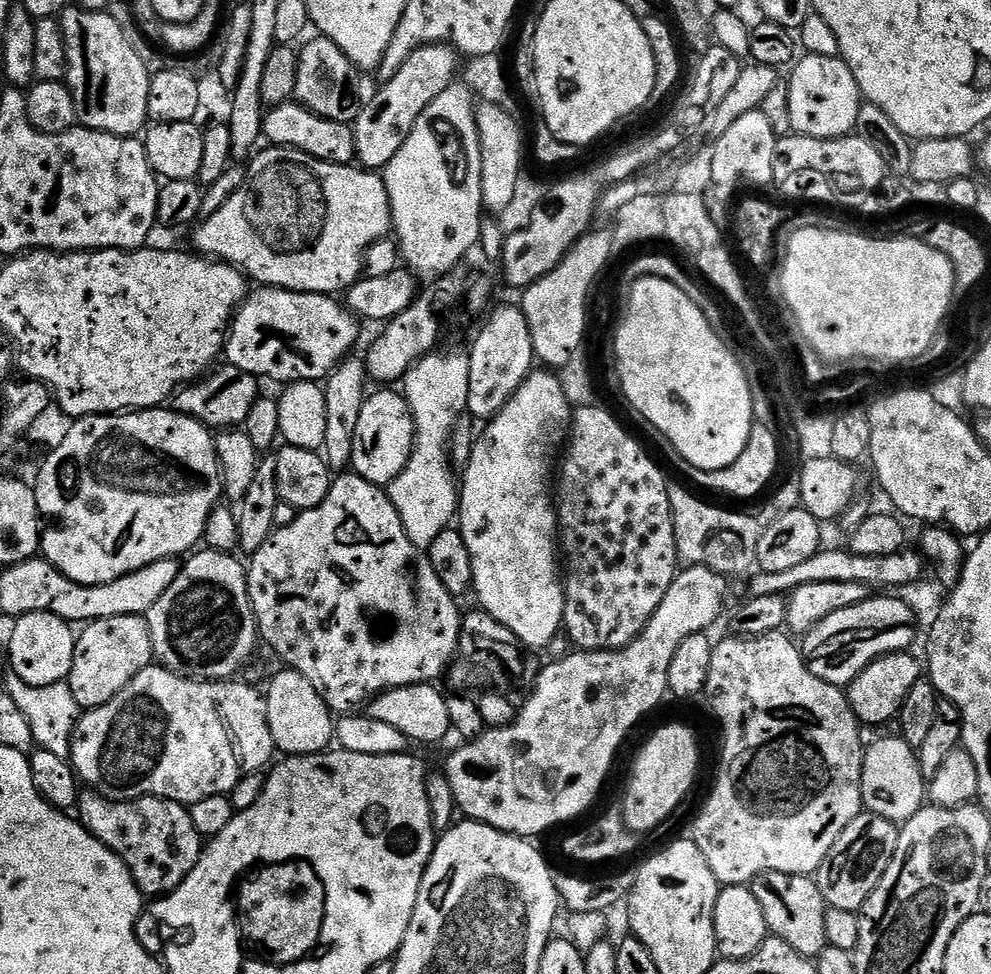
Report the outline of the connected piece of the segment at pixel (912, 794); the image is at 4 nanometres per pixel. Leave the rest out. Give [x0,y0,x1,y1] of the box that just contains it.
[862,735,926,826]

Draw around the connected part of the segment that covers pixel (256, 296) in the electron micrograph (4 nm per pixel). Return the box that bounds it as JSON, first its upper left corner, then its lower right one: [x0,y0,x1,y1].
[226,286,361,386]

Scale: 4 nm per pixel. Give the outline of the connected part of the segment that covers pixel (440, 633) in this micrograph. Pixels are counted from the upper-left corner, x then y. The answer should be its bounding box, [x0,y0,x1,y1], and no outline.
[247,474,462,714]

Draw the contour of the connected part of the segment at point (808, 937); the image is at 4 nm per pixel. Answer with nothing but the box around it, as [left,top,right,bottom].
[750,872,829,958]

